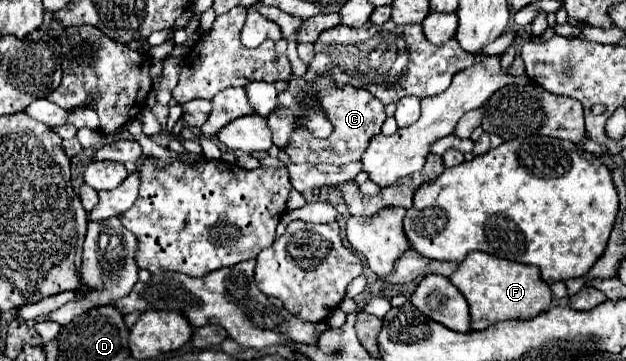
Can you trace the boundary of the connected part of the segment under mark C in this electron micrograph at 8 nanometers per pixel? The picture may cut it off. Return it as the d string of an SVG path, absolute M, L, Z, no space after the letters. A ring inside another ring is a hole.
M328 81L320 87L318 99L320 99L322 113L328 117L334 131L328 139L316 139L308 133L308 129L304 129L302 117L296 115L296 119L294 119L296 131L292 133L292 137L286 145L286 153L288 153L290 161L292 163L328 163L328 165L346 165L350 161L360 161L364 149L368 147L368 141L376 133L380 133L382 123L386 121L384 105L366 89L352 87L352 85L340 87L334 81Z

